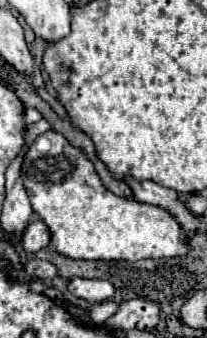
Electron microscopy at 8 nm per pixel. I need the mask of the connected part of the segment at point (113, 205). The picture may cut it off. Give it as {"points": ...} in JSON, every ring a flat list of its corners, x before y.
{"points":[[47,130,45,134,41,134,41,136,29,146,29,150,27,150,25,156,23,156,21,180,23,180,23,186,25,186,27,194,35,196,35,210,33,210,33,212,39,214,41,220,47,224,47,228,49,228,49,232,51,232,51,244,53,244,53,248,55,248,59,254,67,256,67,258,75,258,75,260,129,260,129,262,135,262,135,260,143,260,143,258,175,258,175,256,187,254,185,230,177,224,175,218,169,216,167,210,163,210,163,208,159,208,159,206,151,206,151,204,141,204,141,202,135,202,135,200,119,198,119,196,115,196,113,192,109,192,109,190,101,184,101,180,99,180,99,176,97,176,93,164,83,156,83,152,81,152,79,148,71,146,71,144,69,144,61,134,57,134,55,130]]}

